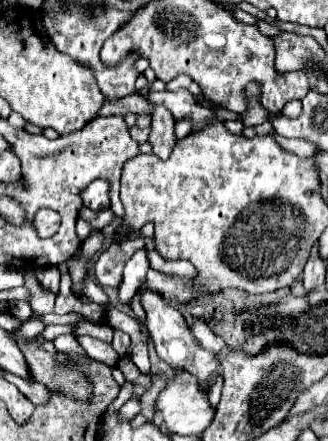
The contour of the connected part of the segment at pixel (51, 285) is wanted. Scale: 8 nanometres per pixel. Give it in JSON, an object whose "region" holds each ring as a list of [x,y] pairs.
{"region":[[[46,266],[46,268],[36,270],[36,278],[38,278],[38,282],[40,282],[46,290],[58,294],[58,290],[60,290],[61,275],[58,274],[58,270],[56,270],[54,266]]]}

